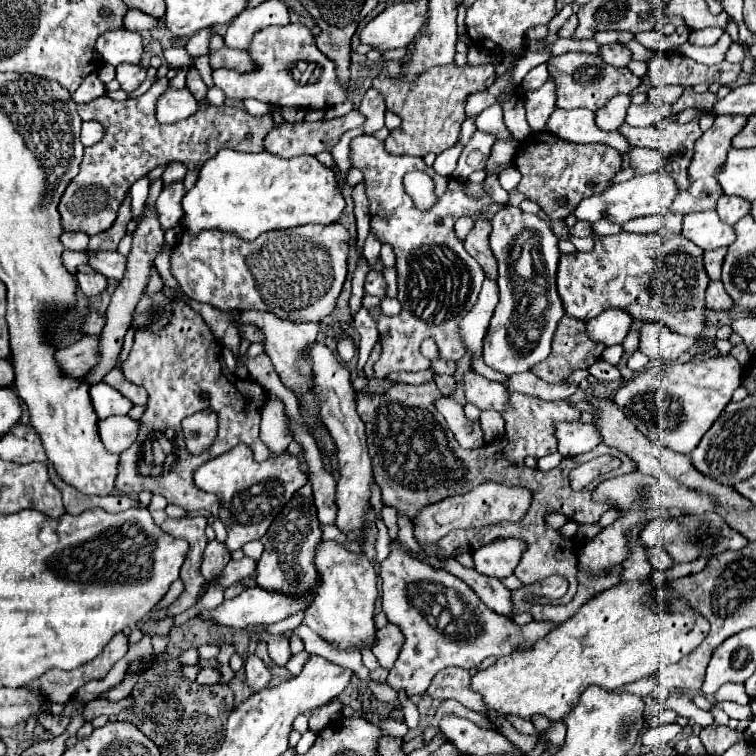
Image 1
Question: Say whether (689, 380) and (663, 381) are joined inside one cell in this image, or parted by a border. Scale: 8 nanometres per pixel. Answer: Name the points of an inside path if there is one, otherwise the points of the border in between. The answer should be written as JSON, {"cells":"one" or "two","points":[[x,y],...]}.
{"cells":"one","points":[[676,388]]}

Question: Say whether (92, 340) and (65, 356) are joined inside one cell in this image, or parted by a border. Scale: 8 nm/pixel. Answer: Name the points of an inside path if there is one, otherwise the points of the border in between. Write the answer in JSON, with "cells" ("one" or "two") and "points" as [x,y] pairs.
{"cells":"one","points":[[79,348]]}

